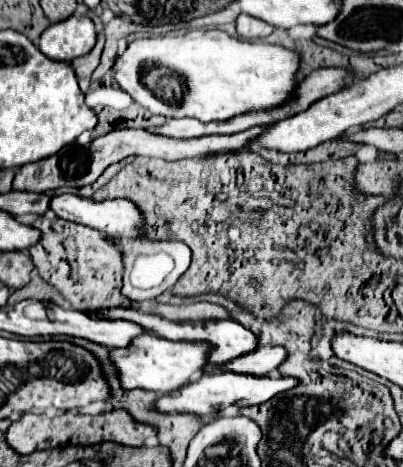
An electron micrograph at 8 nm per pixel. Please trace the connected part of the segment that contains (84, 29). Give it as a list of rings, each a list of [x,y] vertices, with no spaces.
[[[71,16],[67,22],[51,24],[39,42],[39,50],[59,62],[71,62],[75,58],[87,56],[97,42],[95,26],[87,16]]]

